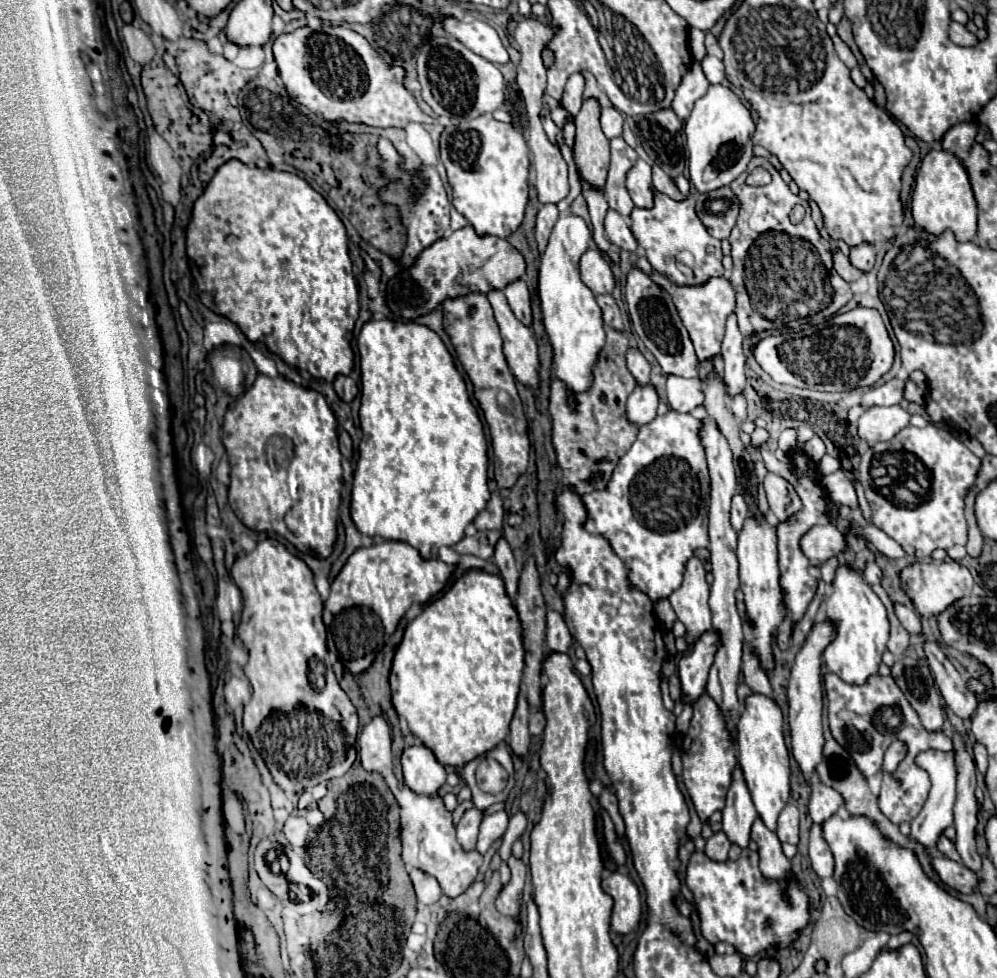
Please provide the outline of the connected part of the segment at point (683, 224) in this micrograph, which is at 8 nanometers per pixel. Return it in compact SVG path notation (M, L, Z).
M652 187L654 205L650 209L634 207L632 219L632 233L638 245L646 251L646 257L654 271L666 275L678 285L694 285L704 283L710 277L722 275L722 251L720 241L710 237L706 227L700 223L694 211L694 195L688 195L682 201L674 201L672 197L660 193Z

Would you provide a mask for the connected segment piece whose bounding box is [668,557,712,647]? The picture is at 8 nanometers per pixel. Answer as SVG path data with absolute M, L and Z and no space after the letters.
M690 559L686 565L686 575L682 585L668 597L678 621L686 627L686 643L692 647L702 633L710 631L710 609L708 609L708 583L704 579L706 571L700 559Z

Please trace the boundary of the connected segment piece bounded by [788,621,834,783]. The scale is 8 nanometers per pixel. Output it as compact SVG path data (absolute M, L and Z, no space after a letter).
M822 621L814 625L810 637L806 639L804 647L796 655L792 665L792 675L788 683L788 721L790 721L790 735L792 735L792 755L806 779L812 781L816 775L816 765L822 761L824 749L824 735L822 735L822 685L820 685L820 665L822 665L822 651L834 639L834 625L830 621Z

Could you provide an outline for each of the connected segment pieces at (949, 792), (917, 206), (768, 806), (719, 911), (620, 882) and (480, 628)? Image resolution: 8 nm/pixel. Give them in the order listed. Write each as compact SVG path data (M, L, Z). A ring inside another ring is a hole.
M926 751L922 755L918 755L916 763L928 771L930 779L932 779L932 789L930 789L930 797L926 799L920 815L912 821L912 831L910 831L910 839L916 843L922 843L924 847L934 847L938 837L944 833L946 827L952 825L952 807L956 801L956 771L954 771L954 753L942 753L942 751Z
M930 151L918 171L912 191L912 217L914 223L930 235L940 235L950 229L956 241L966 243L976 237L976 201L966 175L966 169L948 151Z
M752 695L746 699L746 711L736 723L738 737L738 763L744 775L744 781L748 785L748 791L752 795L754 807L758 811L758 817L764 821L764 825L770 831L776 831L776 821L780 811L784 809L790 793L790 757L788 749L784 745L784 733L782 733L782 711L780 707L770 701L764 695Z
M752 849L742 851L740 865L738 861L714 863L704 853L694 851L686 869L686 885L694 895L702 935L710 943L730 943L746 957L788 945L796 939L796 933L808 925L808 897L802 887L794 879L786 883L766 883L758 869L758 853ZM766 919L772 919L772 925L766 925Z
M614 871L610 877L602 881L602 889L614 899L612 923L610 923L612 933L626 935L634 931L642 915L642 901L634 881L628 875Z
M470 569L408 623L392 663L392 703L442 765L458 767L506 739L522 671L522 625L504 581Z

